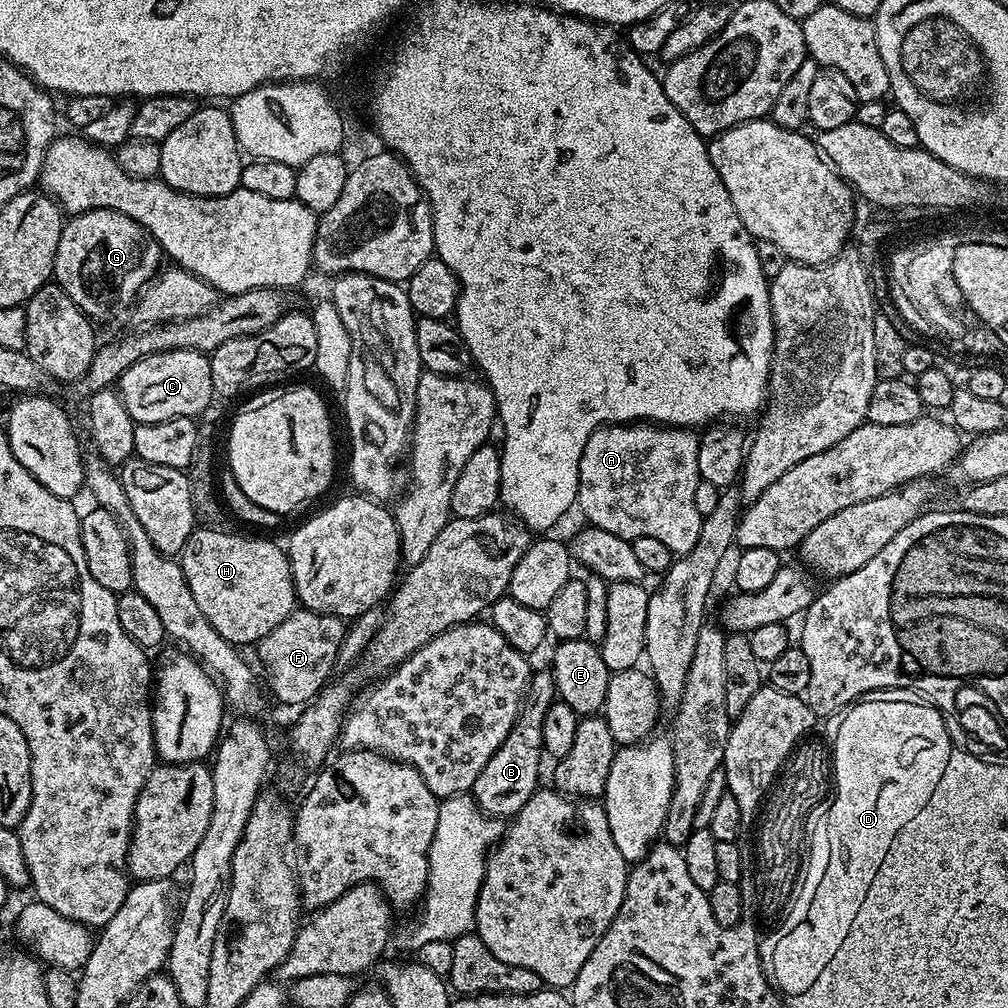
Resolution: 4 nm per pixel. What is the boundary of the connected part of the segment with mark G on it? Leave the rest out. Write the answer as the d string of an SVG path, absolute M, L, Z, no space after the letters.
M95 208L89 212L75 213L71 218L65 219L62 238L58 238L54 280L90 318L108 316L127 304L132 306L137 303L138 293L161 271L160 260L162 261L160 243L138 222L121 212Z

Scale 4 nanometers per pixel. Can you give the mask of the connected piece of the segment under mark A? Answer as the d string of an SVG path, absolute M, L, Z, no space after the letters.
M651 422L610 424L595 428L586 442L580 459L580 485L576 491L576 504L593 528L610 530L623 540L658 538L673 554L694 550L704 520L694 507L694 490L700 485L698 474L698 446L700 437L692 430L677 430L657 426Z

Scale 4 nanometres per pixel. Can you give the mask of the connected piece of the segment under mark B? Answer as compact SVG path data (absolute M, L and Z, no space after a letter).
M537 671L521 705L520 718L516 720L506 741L502 742L494 757L486 762L485 769L475 779L470 794L479 808L493 819L506 820L515 816L538 790L540 760L544 758L542 722L545 720L546 710L554 703L555 698L555 684L551 671Z

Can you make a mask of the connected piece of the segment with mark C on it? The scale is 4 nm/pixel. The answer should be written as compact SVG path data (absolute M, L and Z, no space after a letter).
M170 350L162 354L150 354L134 362L134 366L130 366L130 370L120 376L118 391L126 406L126 414L130 414L130 418L137 424L157 424L179 416L199 417L199 412L206 411L208 403L214 400L208 356L194 350Z

